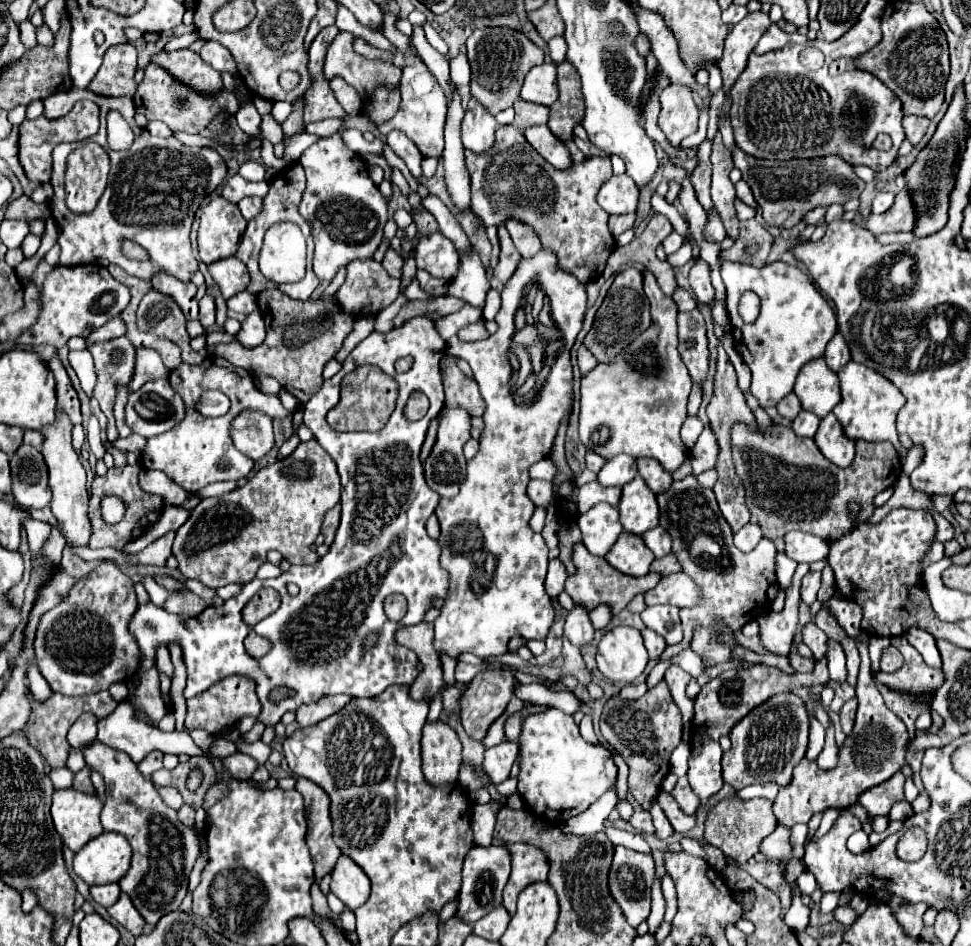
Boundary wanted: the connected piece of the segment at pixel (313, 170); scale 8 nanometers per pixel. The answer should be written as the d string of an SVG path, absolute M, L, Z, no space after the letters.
M334 133L328 139L316 141L308 147L298 159L306 171L306 191L302 195L302 203L298 205L300 215L312 225L314 237L314 273L320 281L332 281L338 267L354 261L354 259L370 259L383 239L383 231L388 220L388 201L382 197L380 189L368 175L366 161L348 149L340 133Z

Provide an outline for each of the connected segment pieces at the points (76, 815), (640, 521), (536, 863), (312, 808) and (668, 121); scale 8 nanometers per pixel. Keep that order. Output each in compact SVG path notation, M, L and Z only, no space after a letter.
M56 789L52 795L52 821L66 847L80 851L94 835L104 829L100 825L102 799L76 789Z
M640 477L622 487L622 499L618 509L622 527L628 533L642 535L658 525L656 495L650 491L650 487L646 487Z
M510 847L512 853L512 873L504 887L504 907L510 915L516 911L516 899L530 883L546 881L548 877L548 859L546 853L538 847Z
M298 777L296 789L304 797L306 819L308 819L308 849L314 861L314 881L320 881L328 875L338 857L340 849L332 841L332 821L330 821L330 799L328 795L312 781Z
M670 83L660 91L660 119L658 127L666 133L668 141L678 147L680 141L698 129L698 107L692 91L684 85Z

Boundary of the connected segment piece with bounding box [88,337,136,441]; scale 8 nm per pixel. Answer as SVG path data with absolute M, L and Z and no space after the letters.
M110 339L104 343L94 343L88 347L94 357L96 367L96 387L94 397L100 403L100 409L108 417L108 441L118 439L118 431L114 425L114 401L118 385L130 385L136 363L136 347L126 339Z

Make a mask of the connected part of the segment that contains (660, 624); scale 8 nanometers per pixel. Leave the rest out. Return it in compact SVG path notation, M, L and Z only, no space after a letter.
M670 605L646 607L640 617L642 617L644 625L648 629L654 629L658 635L662 635L668 645L676 645L676 643L682 641L678 607L670 607Z

